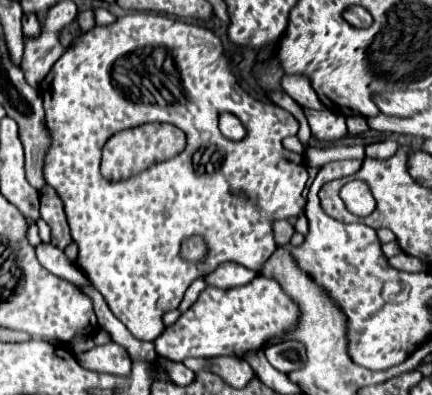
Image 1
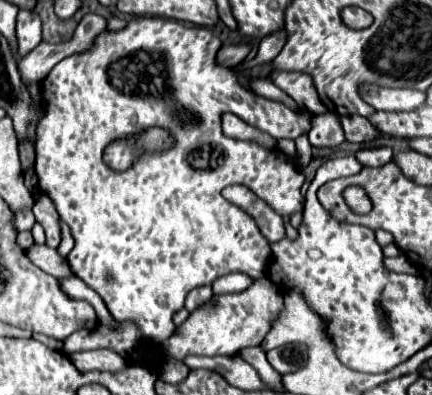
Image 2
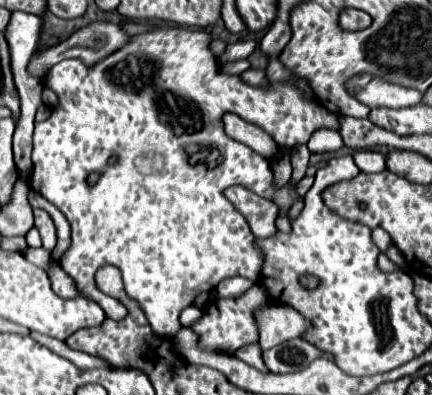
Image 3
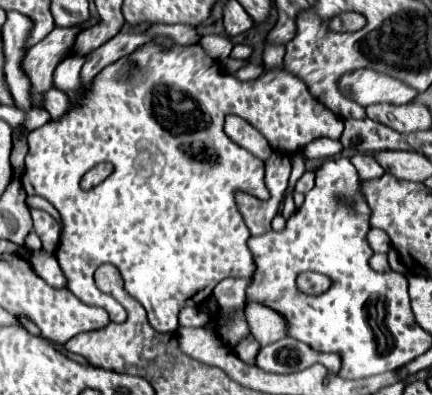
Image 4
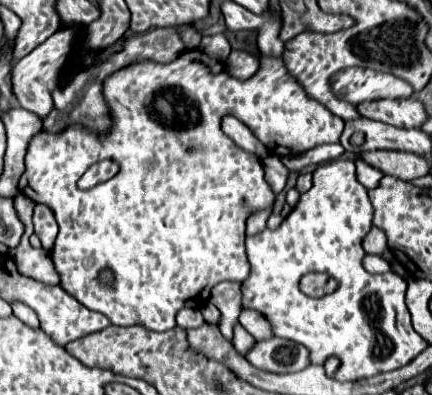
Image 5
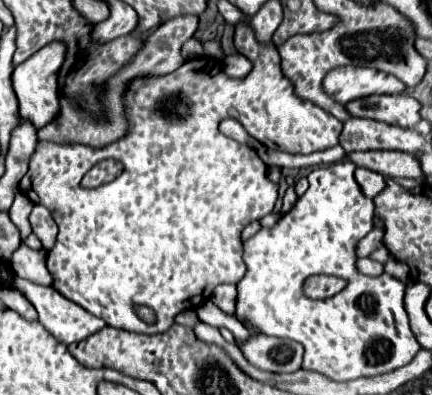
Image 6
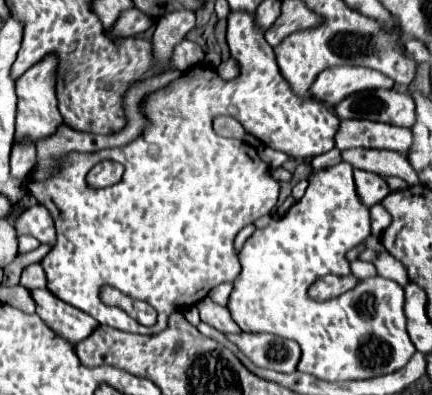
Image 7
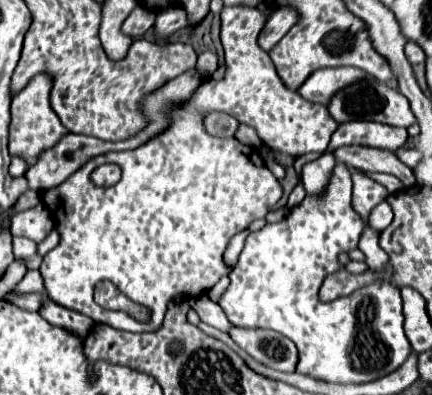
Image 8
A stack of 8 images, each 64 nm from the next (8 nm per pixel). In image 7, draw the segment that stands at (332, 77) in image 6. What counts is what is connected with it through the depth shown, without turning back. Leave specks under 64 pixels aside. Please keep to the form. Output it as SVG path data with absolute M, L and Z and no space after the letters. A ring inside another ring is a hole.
M336 66L320 72L316 78L316 88L312 94L328 104L340 104L340 100L364 92L364 90L378 90L378 88L394 88L394 80L372 70L372 68L352 68L352 66Z

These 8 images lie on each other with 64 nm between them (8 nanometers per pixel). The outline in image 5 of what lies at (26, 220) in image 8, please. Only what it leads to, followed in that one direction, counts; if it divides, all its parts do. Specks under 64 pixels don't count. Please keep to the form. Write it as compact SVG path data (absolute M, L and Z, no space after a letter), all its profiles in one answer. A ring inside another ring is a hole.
M36 204L32 222L34 222L34 234L42 240L44 250L52 250L58 234L58 222L54 218L54 212L44 204Z

